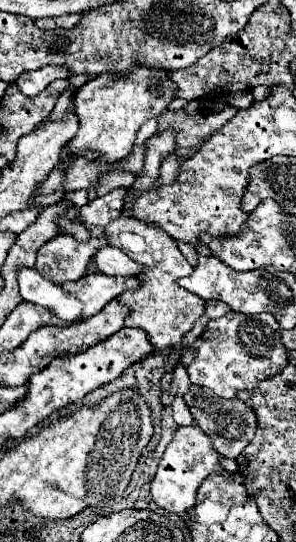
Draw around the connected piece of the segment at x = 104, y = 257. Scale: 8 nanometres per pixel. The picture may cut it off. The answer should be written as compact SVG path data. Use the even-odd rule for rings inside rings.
M103 246L93 254L93 262L99 272L107 276L135 276L143 266L137 266L123 250L113 248L113 246Z

